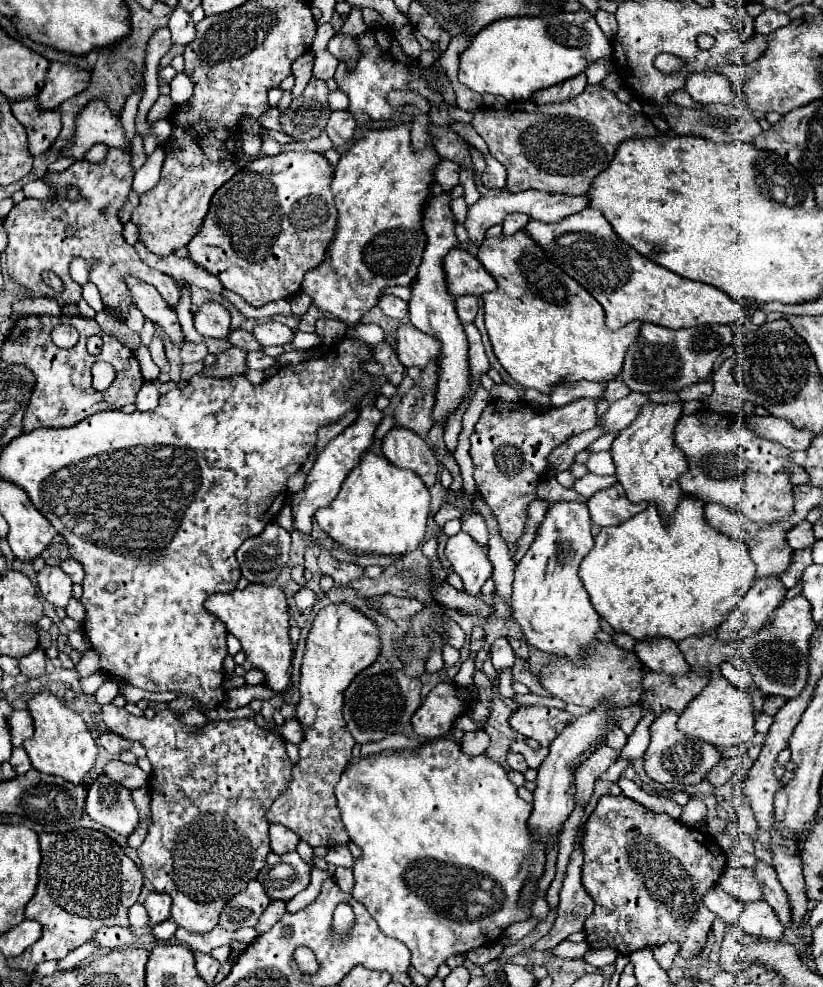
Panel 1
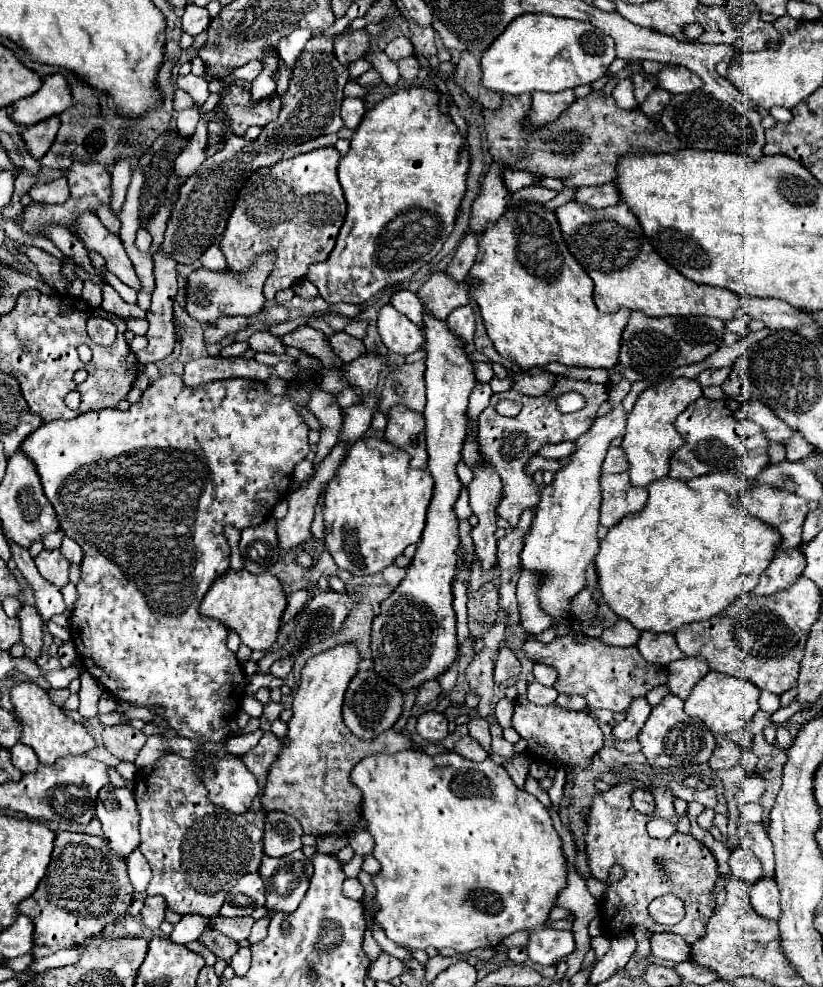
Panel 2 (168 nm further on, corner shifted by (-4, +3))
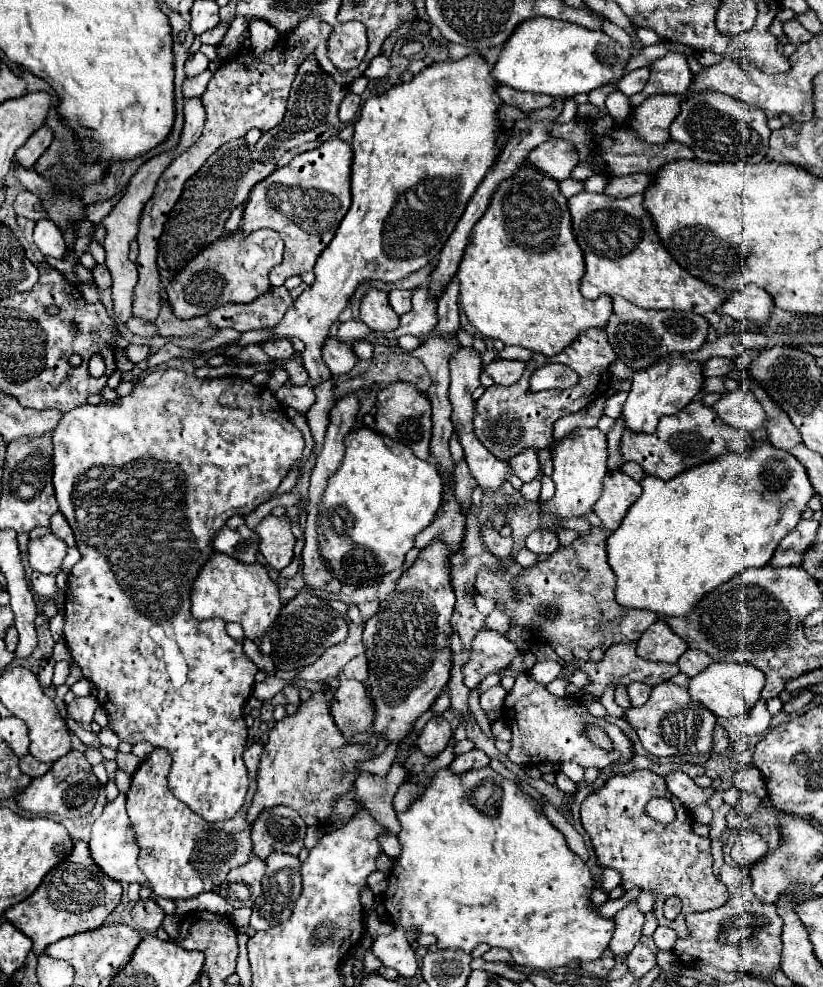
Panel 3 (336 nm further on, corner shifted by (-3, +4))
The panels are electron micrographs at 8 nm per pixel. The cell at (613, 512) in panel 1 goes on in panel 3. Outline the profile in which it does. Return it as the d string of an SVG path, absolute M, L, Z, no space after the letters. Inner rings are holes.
M609 471L603 481L603 495L595 503L595 515L607 531L615 531L629 507L641 497L641 485L623 471Z

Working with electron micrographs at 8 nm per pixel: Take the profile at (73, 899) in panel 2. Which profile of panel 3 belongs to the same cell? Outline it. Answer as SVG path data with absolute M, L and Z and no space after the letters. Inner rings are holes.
M75 841L69 857L57 863L45 875L43 883L31 897L7 909L5 919L17 925L17 929L21 929L33 941L33 951L41 957L45 955L45 949L51 943L63 937L99 929L105 923L105 919L113 913L113 909L121 903L121 895L121 883L111 879L95 865L89 845L85 841Z

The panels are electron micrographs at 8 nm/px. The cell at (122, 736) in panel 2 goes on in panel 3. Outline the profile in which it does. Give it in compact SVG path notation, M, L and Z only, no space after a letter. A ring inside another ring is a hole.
M117 753L117 765L119 765L119 769L121 771L125 771L125 773L129 773L129 775L133 775L135 773L135 769L139 767L139 763L141 763L141 759L137 757L137 755L133 755L133 753Z

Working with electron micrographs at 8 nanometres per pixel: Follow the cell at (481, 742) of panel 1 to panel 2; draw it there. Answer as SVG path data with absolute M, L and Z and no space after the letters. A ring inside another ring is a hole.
M470 736L460 738L456 742L456 746L454 746L454 752L460 754L462 758L466 758L466 760L472 760L472 762L482 762L482 760L488 758L488 754L484 752L484 748L474 738L470 738Z

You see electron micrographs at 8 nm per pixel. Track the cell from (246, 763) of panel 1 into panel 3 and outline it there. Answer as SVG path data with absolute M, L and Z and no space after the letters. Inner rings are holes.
M255 741L245 751L251 787L247 791L247 805L231 821L209 823L171 793L167 785L167 775L171 769L171 757L167 749L153 749L153 753L135 771L131 779L131 789L127 791L127 813L141 849L139 869L149 879L153 895L175 901L191 899L205 891L215 891L227 881L231 869L249 861L253 853L253 843L247 809L257 787L255 777L259 769L259 757L263 753L263 743Z

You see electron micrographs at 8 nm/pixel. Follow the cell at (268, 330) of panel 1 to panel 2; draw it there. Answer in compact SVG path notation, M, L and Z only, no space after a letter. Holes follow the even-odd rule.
M300 326L294 332L282 336L280 340L286 346L294 346L294 348L318 358L324 364L324 368L340 368L344 364L338 358L338 354L332 350L328 338L320 330L314 330L312 326Z

